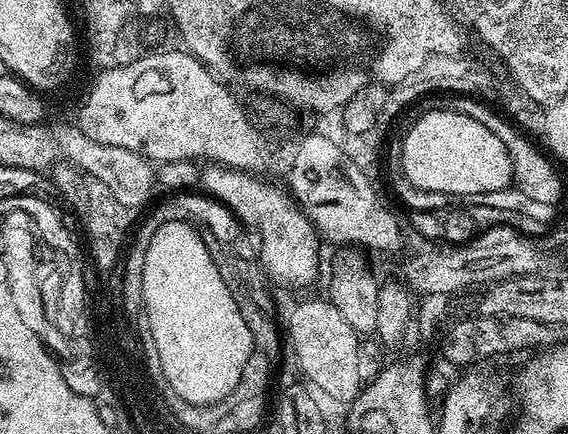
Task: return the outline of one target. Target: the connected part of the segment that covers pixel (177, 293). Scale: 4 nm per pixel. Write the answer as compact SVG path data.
M186 220L165 221L153 234L153 238L149 238L149 248L141 253L141 259L143 259L141 274L145 278L147 308L152 311L151 329L153 329L153 335L159 340L159 357L165 361L167 376L169 382L173 385L173 390L177 390L177 394L181 398L215 400L216 394L227 394L230 389L235 387L235 381L241 378L241 370L244 364L250 363L254 344L252 342L252 335L249 334L249 326L245 326L245 318L241 318L241 310L239 309L236 293L232 292L229 286L225 286L225 278L221 278L219 268L215 265L211 257L208 241L205 239L205 236L203 240L202 235L204 236L204 233L196 225Z

